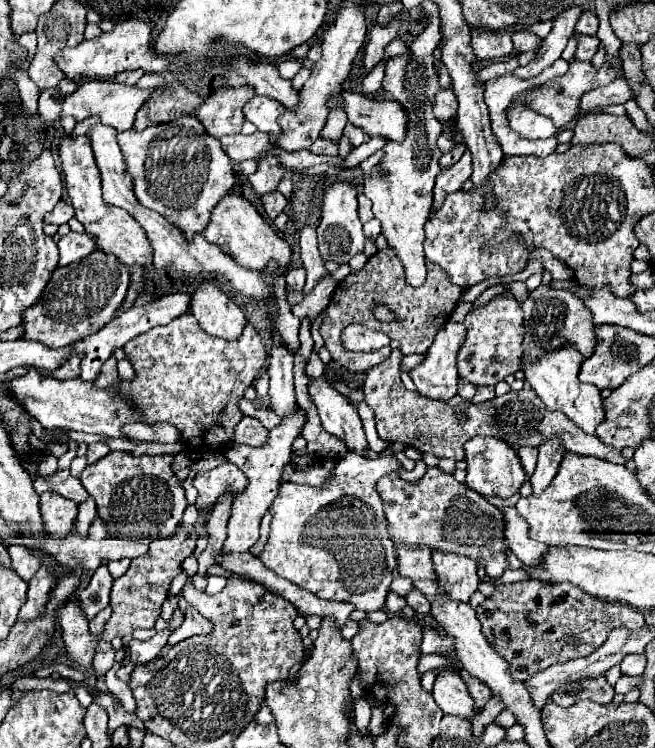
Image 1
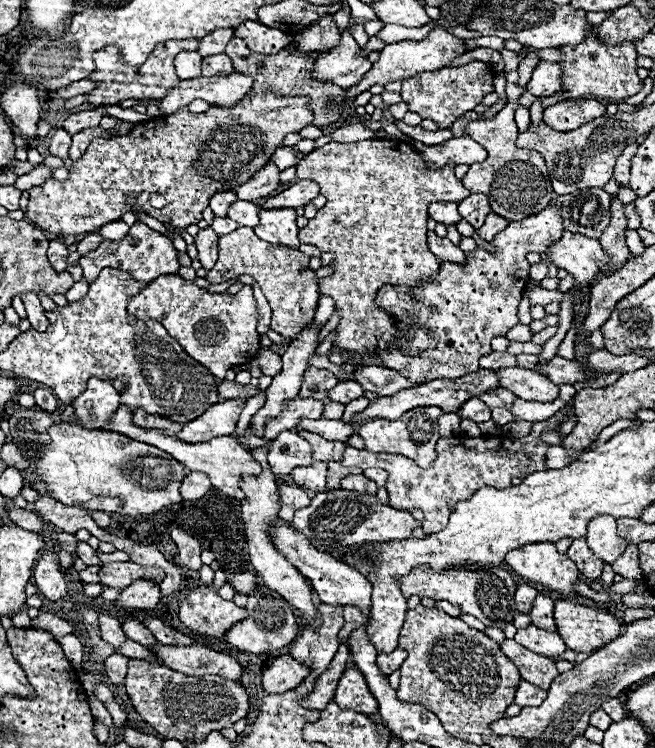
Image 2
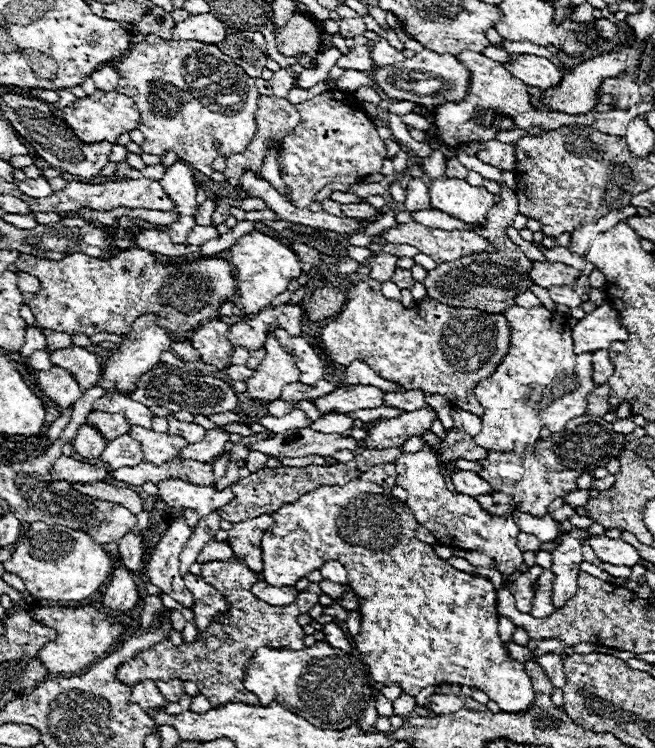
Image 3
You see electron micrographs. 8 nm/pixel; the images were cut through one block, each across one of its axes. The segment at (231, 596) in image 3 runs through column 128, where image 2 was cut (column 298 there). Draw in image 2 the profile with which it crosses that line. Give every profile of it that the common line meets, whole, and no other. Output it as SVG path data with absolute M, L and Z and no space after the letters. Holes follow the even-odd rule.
M282 654L264 670L262 688L268 694L282 694L300 686L308 674L310 668L304 662L294 660L290 654Z

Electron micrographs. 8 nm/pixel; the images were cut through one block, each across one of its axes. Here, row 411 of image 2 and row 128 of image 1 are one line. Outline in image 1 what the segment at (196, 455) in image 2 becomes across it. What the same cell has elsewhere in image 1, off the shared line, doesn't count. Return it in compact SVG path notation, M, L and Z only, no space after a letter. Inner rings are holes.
M88 80L78 90L74 90L72 94L66 94L66 96L56 94L54 100L60 102L62 116L74 116L76 120L84 120L84 118L96 114L104 120L104 124L114 126L116 130L122 132L122 130L132 128L136 110L148 100L150 94L152 94L150 90L140 90L136 86L126 86L126 84L120 84L116 80Z

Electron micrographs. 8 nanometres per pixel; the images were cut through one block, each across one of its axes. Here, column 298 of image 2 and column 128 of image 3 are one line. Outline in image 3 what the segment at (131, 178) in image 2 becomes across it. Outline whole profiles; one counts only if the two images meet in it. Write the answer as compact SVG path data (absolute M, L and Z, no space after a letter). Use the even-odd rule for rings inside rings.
M96 90L96 94L80 98L74 104L56 110L56 116L60 116L76 132L76 136L88 144L102 142L102 140L114 144L120 134L134 130L140 120L140 114L132 98L118 94L118 92L102 92L102 90Z

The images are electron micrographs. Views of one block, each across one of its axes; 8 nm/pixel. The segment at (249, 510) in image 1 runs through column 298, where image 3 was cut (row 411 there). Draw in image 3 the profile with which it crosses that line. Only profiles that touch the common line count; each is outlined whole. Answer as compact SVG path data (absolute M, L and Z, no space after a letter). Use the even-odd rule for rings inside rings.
M428 406L416 412L408 412L400 418L378 422L372 430L368 430L366 448L402 446L408 438L420 436L424 430L430 430L434 418L436 418L436 412Z

